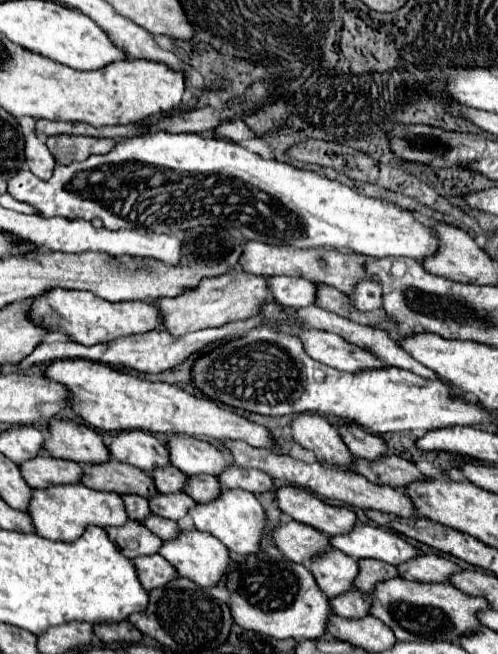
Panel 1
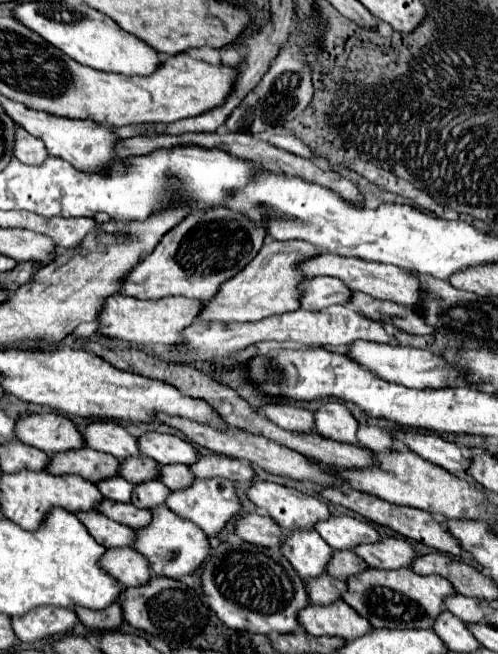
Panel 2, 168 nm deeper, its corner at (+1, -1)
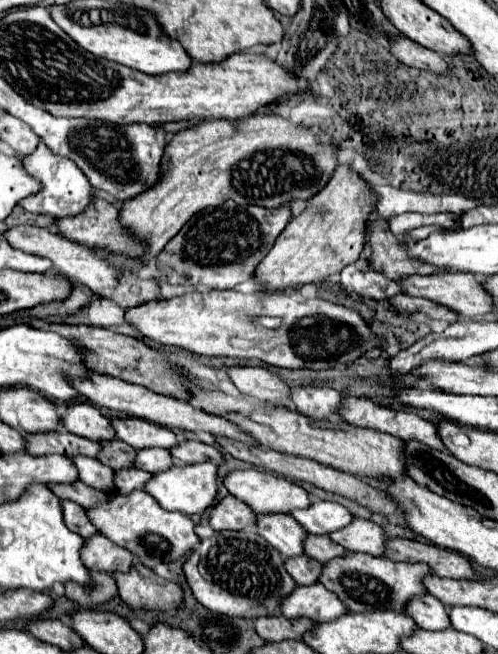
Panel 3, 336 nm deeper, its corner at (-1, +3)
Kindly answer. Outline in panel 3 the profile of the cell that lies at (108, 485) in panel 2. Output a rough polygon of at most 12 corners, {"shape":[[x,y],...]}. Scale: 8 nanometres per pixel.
{"shape":[[72,457],[80,481],[112,493],[114,471],[90,457]]}

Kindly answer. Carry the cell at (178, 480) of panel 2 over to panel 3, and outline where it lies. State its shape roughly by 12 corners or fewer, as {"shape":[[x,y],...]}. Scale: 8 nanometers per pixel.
{"shape":[[140,449],[134,467],[162,473],[174,465],[168,451]]}

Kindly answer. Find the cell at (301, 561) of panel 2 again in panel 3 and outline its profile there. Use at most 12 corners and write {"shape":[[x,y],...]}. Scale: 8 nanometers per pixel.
{"shape":[[256,515],[256,531],[284,557],[304,553],[292,515]]}

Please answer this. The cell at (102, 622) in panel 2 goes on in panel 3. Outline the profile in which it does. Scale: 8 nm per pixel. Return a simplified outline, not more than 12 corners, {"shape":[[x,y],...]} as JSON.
{"shape":[[92,573],[84,589],[66,583],[66,597],[80,607],[108,603],[118,593],[112,575]]}

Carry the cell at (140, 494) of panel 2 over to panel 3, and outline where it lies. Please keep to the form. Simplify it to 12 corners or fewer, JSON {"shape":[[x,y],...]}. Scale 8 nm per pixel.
{"shape":[[142,469],[116,471],[116,491],[142,489],[152,475]]}

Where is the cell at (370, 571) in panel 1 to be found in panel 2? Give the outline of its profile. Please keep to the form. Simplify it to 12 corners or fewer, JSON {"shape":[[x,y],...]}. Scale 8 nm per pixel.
{"shape":[[332,551],[328,575],[346,579],[368,565],[354,551]]}

